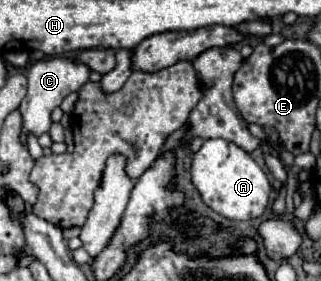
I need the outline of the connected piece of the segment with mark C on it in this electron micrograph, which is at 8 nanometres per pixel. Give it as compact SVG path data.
M58 57L58 59L50 59L50 61L38 61L30 67L28 71L28 95L24 97L24 101L20 103L18 111L24 119L22 125L22 137L20 143L26 147L28 145L28 135L44 135L50 131L52 119L50 113L60 107L60 103L64 101L66 95L78 91L86 81L88 81L90 69L86 65L76 65L76 61L72 61L70 57Z

